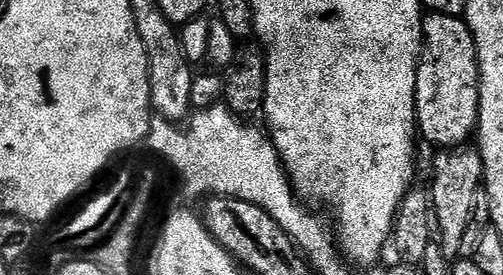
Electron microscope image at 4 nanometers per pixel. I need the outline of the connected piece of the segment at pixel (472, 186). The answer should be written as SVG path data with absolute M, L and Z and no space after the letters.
M468 148L440 149L432 161L432 185L430 184L432 215L435 228L438 230L438 243L450 259L460 257L462 239L472 217L473 194L484 179L484 164L480 158L479 148Z

